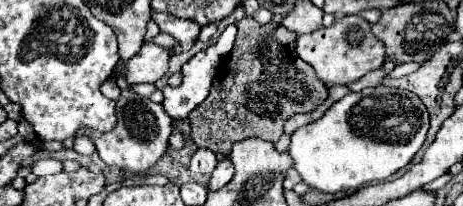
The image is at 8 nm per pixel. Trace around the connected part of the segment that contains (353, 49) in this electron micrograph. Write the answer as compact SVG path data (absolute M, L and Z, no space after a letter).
M343 16L335 20L329 28L315 30L311 34L301 34L297 38L297 56L311 64L317 76L327 84L351 84L363 78L365 74L383 66L385 48L383 42L373 36L371 24L361 16Z

